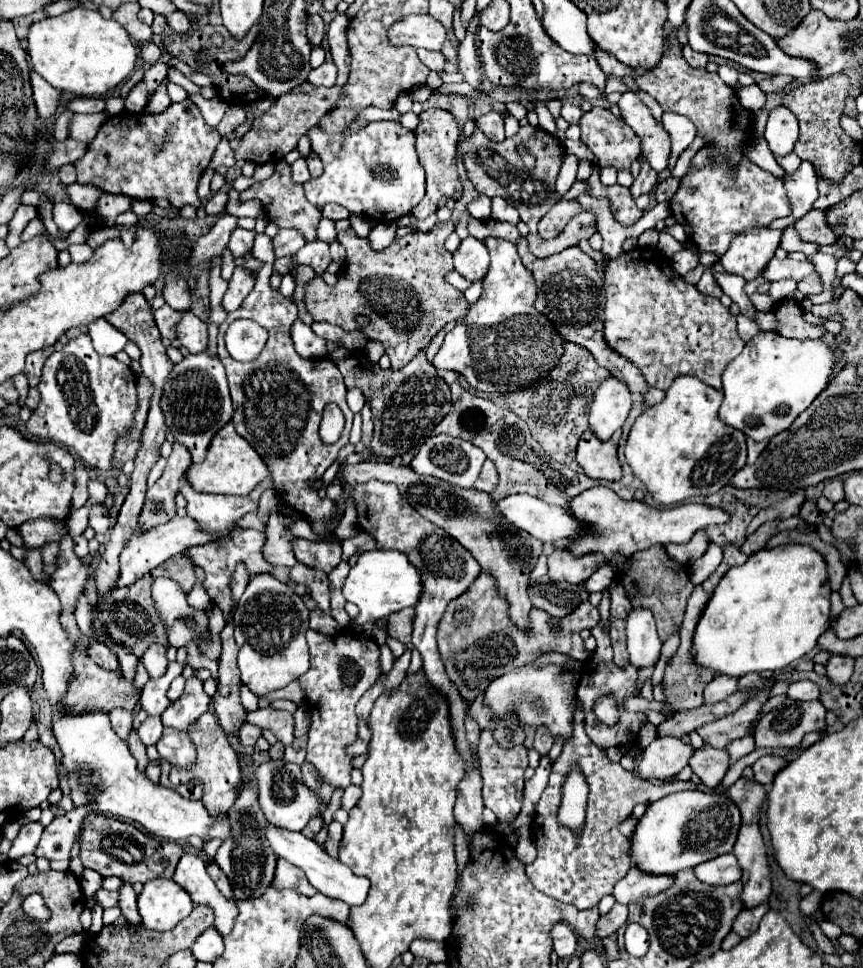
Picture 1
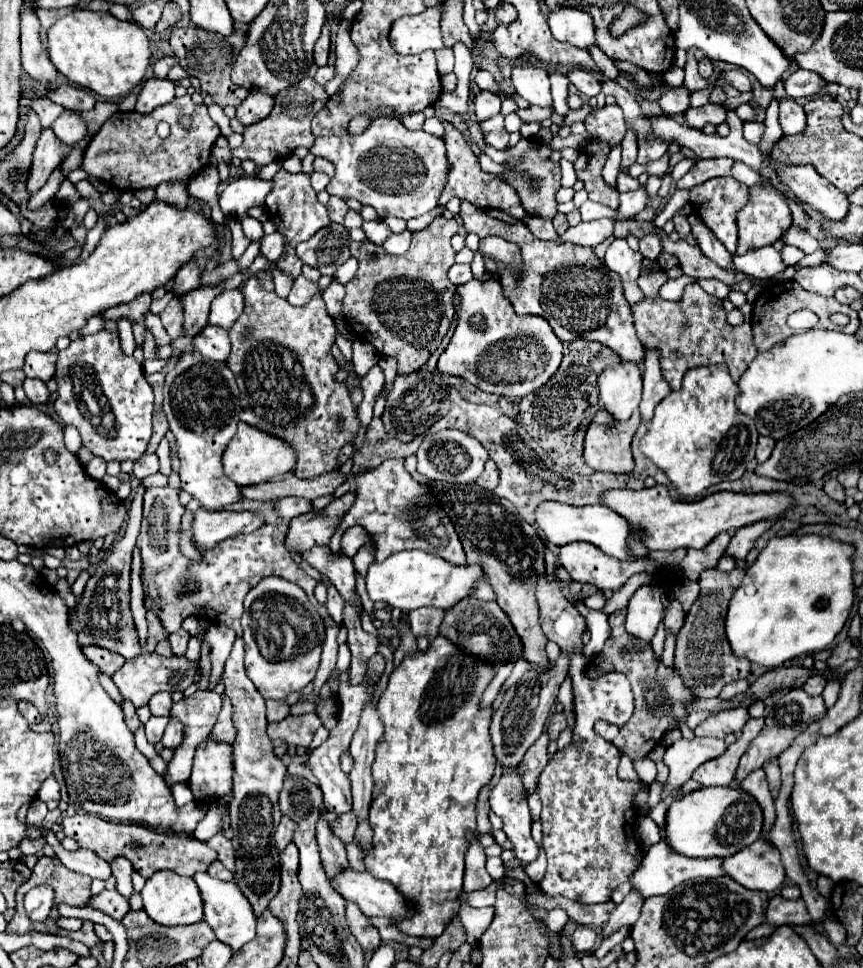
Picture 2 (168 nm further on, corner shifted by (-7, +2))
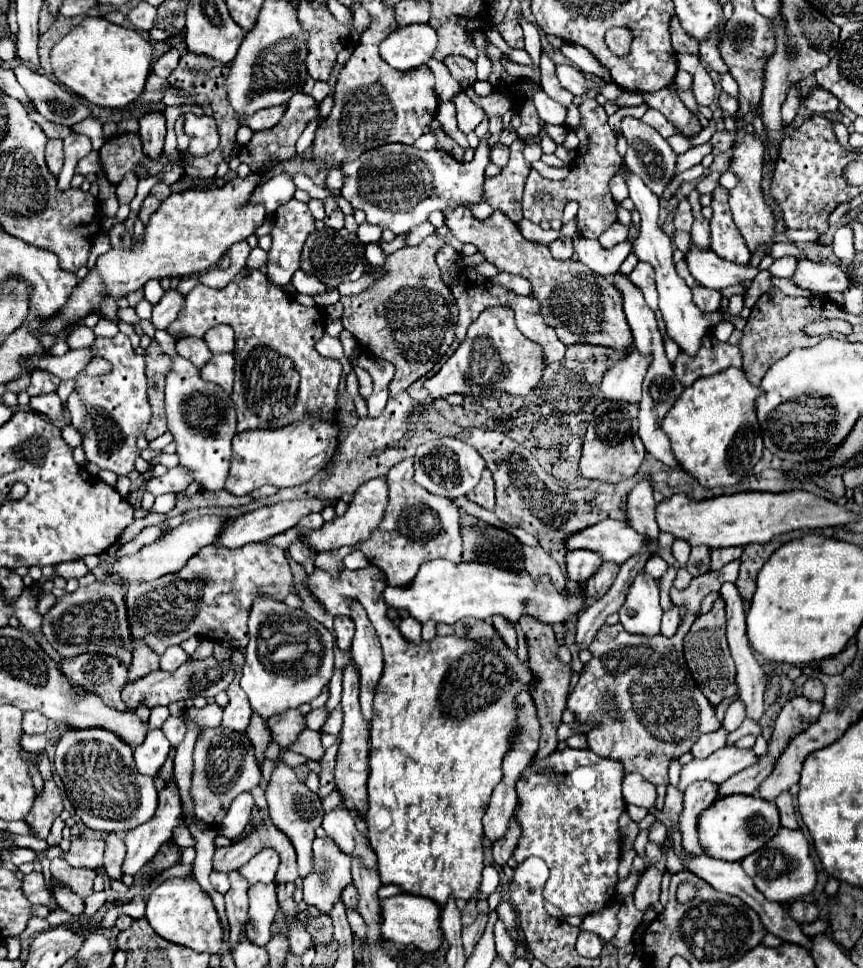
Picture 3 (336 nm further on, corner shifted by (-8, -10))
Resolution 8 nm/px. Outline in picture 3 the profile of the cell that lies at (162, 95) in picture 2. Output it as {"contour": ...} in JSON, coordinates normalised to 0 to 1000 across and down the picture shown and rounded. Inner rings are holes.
{"contour":[[[170,117],[161,123],[161,139],[166,148],[166,156],[173,164],[184,164],[191,148],[191,119],[189,117]]]}

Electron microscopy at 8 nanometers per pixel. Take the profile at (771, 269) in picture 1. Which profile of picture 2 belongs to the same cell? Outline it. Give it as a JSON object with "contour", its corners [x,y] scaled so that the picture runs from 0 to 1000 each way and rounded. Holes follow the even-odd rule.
{"contour":[[[883,255],[881,259],[867,259],[867,263],[851,265],[853,276],[876,288],[895,288],[911,278],[904,261],[897,255]]]}

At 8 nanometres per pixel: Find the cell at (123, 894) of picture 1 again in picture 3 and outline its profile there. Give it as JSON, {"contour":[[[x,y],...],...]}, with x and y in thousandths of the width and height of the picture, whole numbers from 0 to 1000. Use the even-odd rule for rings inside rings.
{"contour":[[[124,861],[122,865],[122,892],[119,898],[126,906],[140,906],[140,892],[145,885],[145,871],[136,861]]]}

